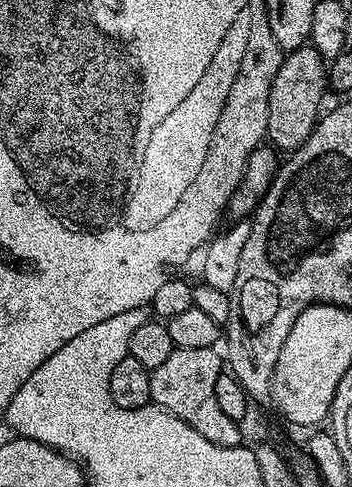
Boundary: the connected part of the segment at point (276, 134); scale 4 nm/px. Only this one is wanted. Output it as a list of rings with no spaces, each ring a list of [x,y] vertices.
[[[303,46],[283,55],[268,98],[266,135],[275,149],[289,154],[310,137],[323,111],[322,95],[325,92],[328,92],[328,68],[314,47]]]

